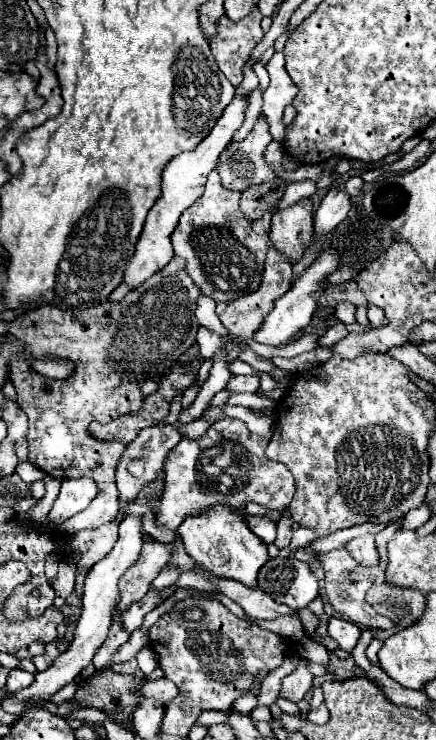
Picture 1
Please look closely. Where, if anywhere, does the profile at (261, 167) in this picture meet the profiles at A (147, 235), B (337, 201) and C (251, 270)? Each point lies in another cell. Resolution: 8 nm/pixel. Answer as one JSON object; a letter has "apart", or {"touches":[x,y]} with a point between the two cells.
{"A":{"touches":[220,154]},"B":"apart","C":{"touches":[223,185]}}

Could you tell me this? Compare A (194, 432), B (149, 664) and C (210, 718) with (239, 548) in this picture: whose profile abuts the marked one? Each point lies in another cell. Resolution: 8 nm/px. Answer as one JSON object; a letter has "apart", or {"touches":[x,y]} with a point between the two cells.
{"A":"apart","B":"apart","C":"apart"}

